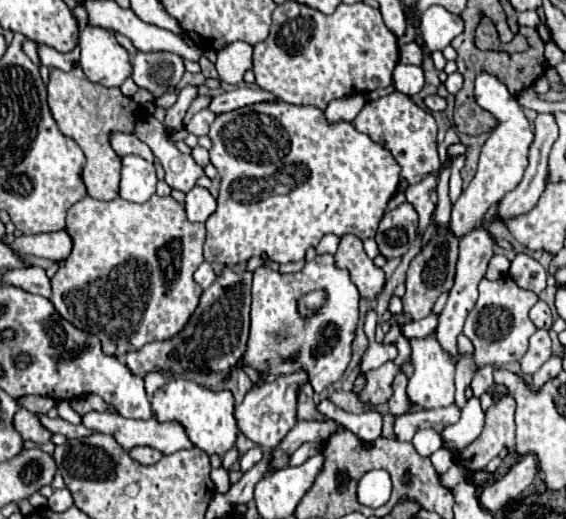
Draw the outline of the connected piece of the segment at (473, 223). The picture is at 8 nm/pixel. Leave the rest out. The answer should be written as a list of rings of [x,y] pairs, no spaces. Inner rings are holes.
[[[481,73],[475,79],[475,99],[483,109],[491,111],[497,117],[499,125],[495,127],[495,131],[491,133],[491,137],[487,139],[487,143],[481,149],[477,175],[473,177],[469,187],[461,193],[459,201],[453,205],[449,227],[455,237],[463,237],[471,229],[481,225],[489,207],[493,203],[501,201],[511,189],[515,189],[519,185],[519,181],[523,179],[523,173],[527,169],[527,153],[529,153],[529,147],[533,141],[533,133],[529,129],[529,121],[525,119],[521,105],[507,91],[507,87],[501,81],[497,81],[497,77],[493,77],[489,73]]]

